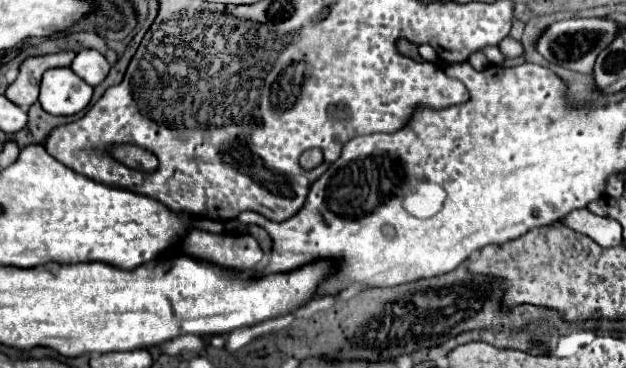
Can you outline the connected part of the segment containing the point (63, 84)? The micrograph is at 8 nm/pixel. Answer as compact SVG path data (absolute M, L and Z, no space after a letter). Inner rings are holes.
M59 67L45 71L39 103L51 115L75 115L89 105L91 95L91 85L81 81L69 67Z

